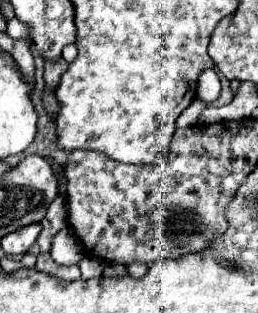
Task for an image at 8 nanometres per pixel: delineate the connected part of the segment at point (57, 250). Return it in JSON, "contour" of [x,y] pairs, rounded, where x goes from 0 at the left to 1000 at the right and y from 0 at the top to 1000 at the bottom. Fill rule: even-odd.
{"contour":[[[248,719],[202,764],[202,796],[194,796],[202,827],[225,847],[287,847],[310,840],[318,827],[318,789],[279,738],[271,719]]]}

